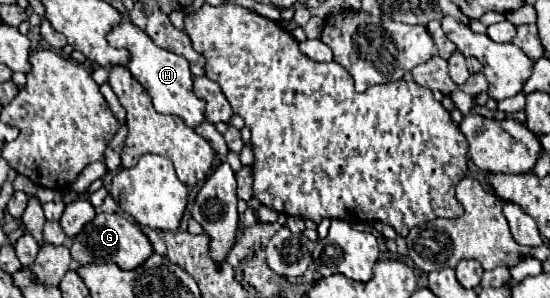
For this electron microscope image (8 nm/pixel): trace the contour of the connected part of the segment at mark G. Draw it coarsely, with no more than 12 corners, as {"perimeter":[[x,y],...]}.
{"perimeter":[[96,214],[70,248],[78,264],[134,270],[154,250],[120,214]]}

